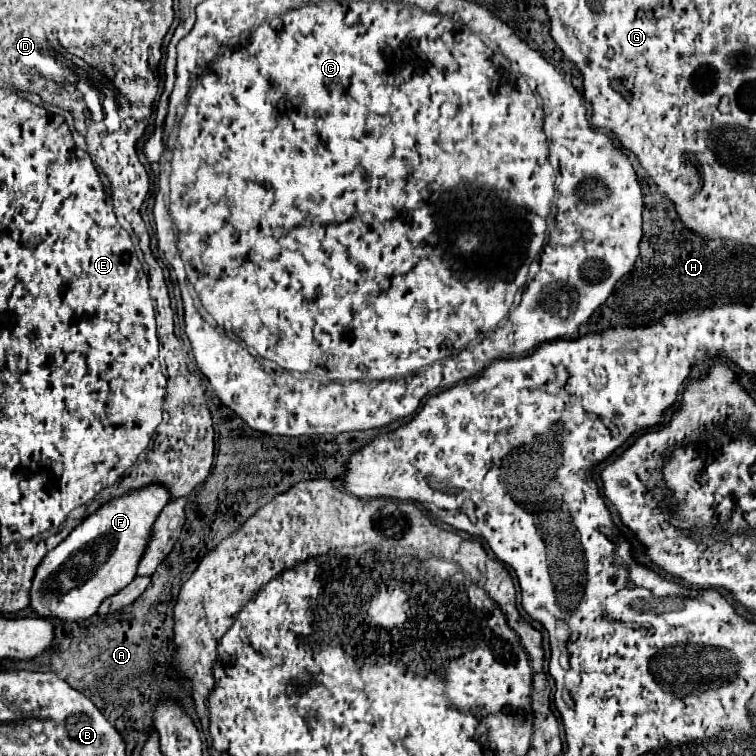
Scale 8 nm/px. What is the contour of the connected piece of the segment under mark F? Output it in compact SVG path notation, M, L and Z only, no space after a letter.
M150 484L142 490L128 492L106 506L102 506L98 512L90 514L82 520L80 526L72 530L72 534L62 540L54 550L50 550L42 564L36 568L34 584L30 588L30 606L36 616L42 618L58 618L62 622L78 622L88 620L94 616L102 604L104 598L114 596L114 592L120 592L124 586L128 586L136 576L138 560L142 558L142 552L150 540L150 530L162 508L168 504L168 490L162 484Z

